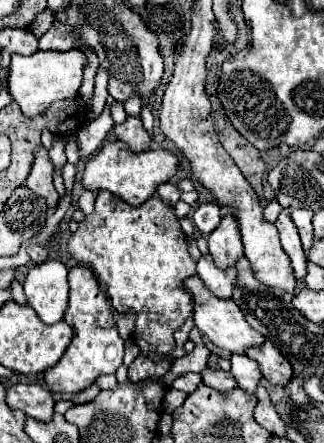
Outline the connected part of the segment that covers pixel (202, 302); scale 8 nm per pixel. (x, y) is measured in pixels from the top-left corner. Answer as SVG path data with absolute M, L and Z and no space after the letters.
M193 275L193 277L187 277L183 281L185 289L193 293L193 301L195 301L195 309L193 309L193 319L195 319L195 325L221 349L227 349L231 353L239 353L243 355L249 347L257 347L257 345L263 345L265 343L265 337L251 329L251 325L247 325L245 321L245 315L243 311L235 305L235 301L223 301L215 295L211 295L211 291L203 285L201 277L199 275Z

